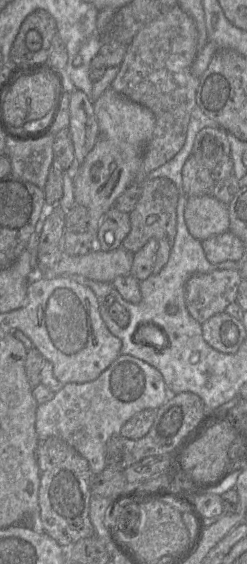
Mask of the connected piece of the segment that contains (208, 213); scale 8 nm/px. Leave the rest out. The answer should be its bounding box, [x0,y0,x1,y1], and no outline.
[184,195,230,242]

